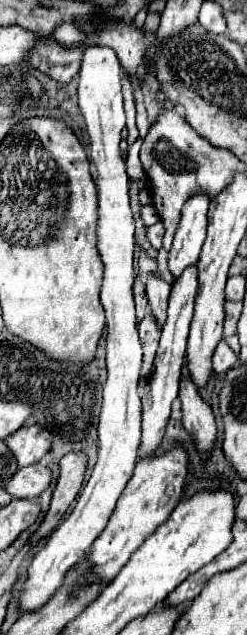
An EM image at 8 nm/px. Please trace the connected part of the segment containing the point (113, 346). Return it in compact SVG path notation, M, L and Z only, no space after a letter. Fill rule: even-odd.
M91 45L83 51L79 69L79 109L85 117L87 133L91 139L91 161L97 167L97 195L99 195L99 221L97 221L97 249L105 265L101 305L107 313L107 381L103 387L103 407L99 417L99 457L93 467L91 479L81 491L73 511L49 535L47 543L29 565L27 583L19 595L19 611L35 611L49 601L61 587L63 575L81 561L91 549L97 535L105 529L119 495L133 475L137 447L141 439L141 399L137 395L137 379L141 369L141 343L137 337L137 319L133 305L133 215L129 207L129 175L121 157L119 141L125 127L123 95L121 95L121 63L109 47Z

